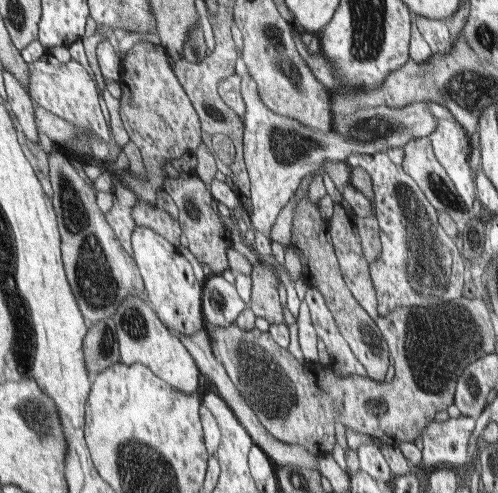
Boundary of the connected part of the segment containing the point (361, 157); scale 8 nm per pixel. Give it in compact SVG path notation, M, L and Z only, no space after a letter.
M386 152L376 154L350 154L347 162L350 166L364 168L372 178L372 188L374 188L373 208L376 212L377 222L380 230L380 242L382 248L378 253L378 259L369 263L370 278L375 288L377 310L379 316L387 316L394 308L399 307L427 307L420 294L416 294L408 280L406 280L406 258L408 258L408 240L406 240L406 222L402 216L402 208L398 204L398 186L400 182L409 176L403 170L403 166L397 166L390 160Z

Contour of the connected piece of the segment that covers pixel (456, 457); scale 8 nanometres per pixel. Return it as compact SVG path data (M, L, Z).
M464 415L428 423L419 434L424 467L430 470L466 464L471 458L469 440L475 424L476 418Z

